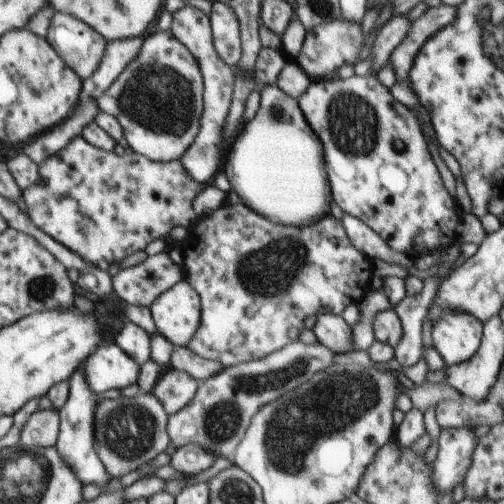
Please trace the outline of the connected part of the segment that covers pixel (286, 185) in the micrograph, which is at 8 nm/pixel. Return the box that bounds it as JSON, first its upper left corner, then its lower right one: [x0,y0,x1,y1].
[221,85,334,227]

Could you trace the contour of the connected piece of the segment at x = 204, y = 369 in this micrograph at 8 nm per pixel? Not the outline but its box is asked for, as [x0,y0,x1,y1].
[169,347,224,382]

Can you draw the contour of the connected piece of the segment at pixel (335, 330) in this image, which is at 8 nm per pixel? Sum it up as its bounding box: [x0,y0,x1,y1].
[313,314,353,353]

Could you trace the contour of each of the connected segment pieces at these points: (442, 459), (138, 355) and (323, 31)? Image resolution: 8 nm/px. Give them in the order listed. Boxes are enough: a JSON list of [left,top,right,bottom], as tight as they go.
[[432,426,479,494],[113,322,151,366],[296,18,364,80]]

